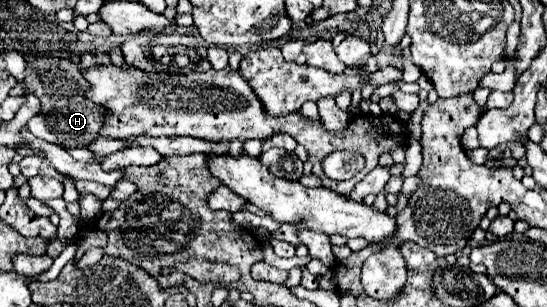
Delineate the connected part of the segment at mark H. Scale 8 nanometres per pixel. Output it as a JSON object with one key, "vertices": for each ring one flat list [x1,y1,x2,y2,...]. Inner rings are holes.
{"vertices":[[18,52,18,54,26,62,22,86,28,92,36,92,40,108,44,108,40,116,28,120,26,124,28,130,34,136,60,144,64,148,86,148,88,144,98,140,100,128,104,128,106,110,100,108,100,104,96,106,96,102,86,98,88,82,84,80,80,64,72,62,68,56,38,56,30,52]]}

